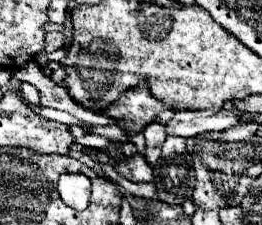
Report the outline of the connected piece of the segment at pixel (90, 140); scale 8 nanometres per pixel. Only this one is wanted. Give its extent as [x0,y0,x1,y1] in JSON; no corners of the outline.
[79,134,109,150]

